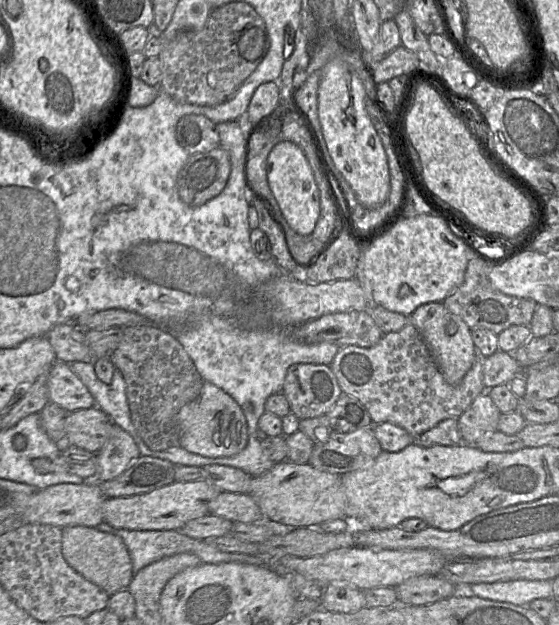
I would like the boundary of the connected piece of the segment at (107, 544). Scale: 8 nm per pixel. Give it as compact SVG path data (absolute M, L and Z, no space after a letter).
M68 526L62 528L62 555L71 568L86 580L112 596L128 588L133 579L133 564L123 540L95 527Z

